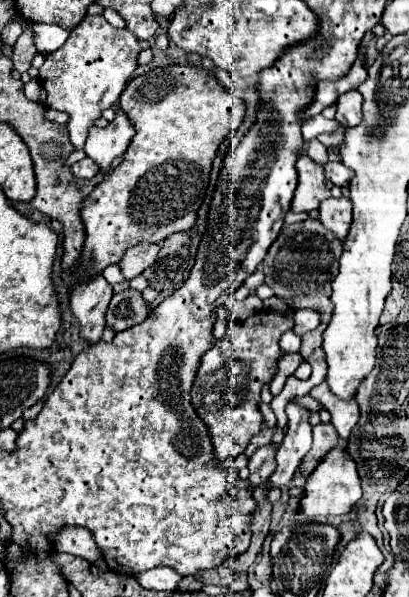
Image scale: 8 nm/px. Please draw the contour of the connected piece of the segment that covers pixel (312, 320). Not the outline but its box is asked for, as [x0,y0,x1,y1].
[292,309,320,335]

